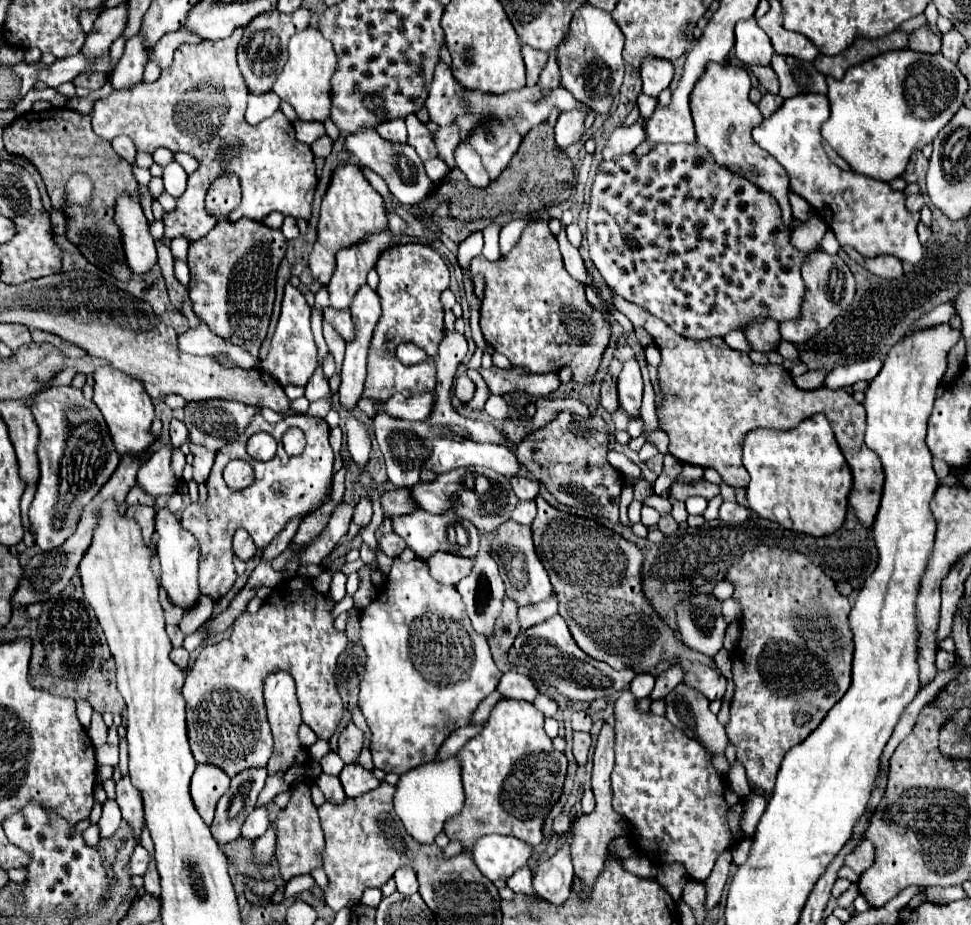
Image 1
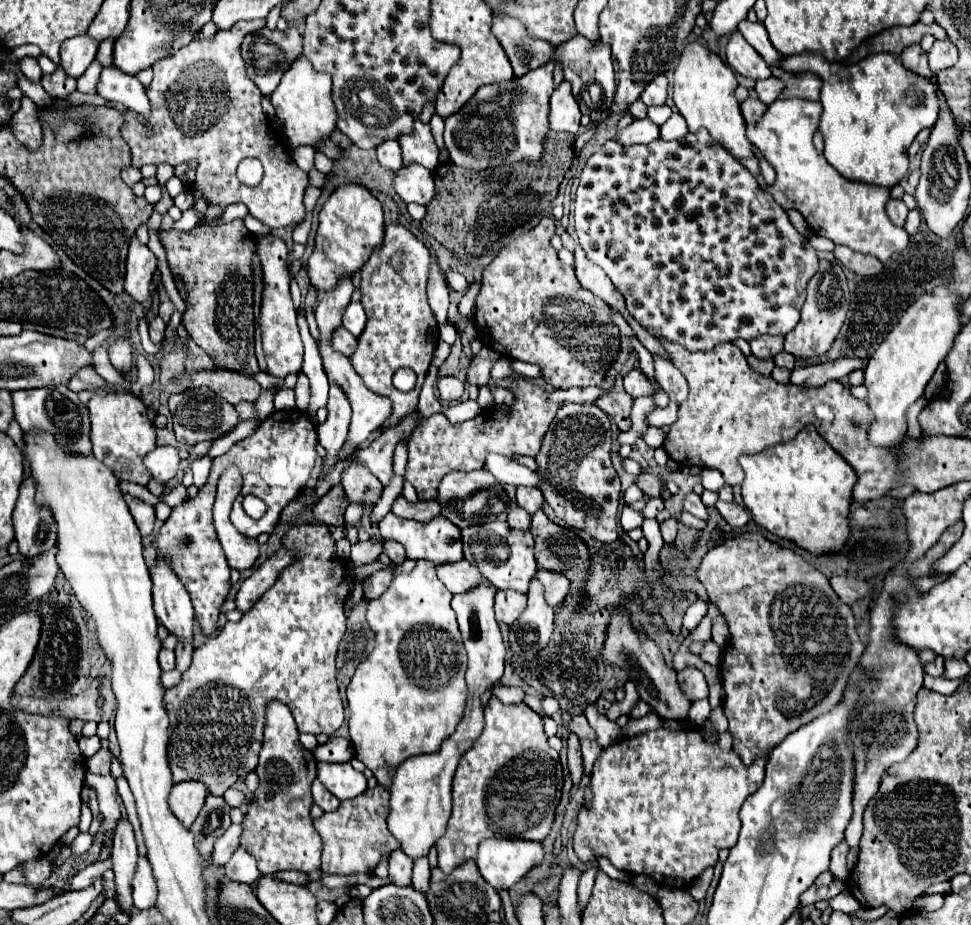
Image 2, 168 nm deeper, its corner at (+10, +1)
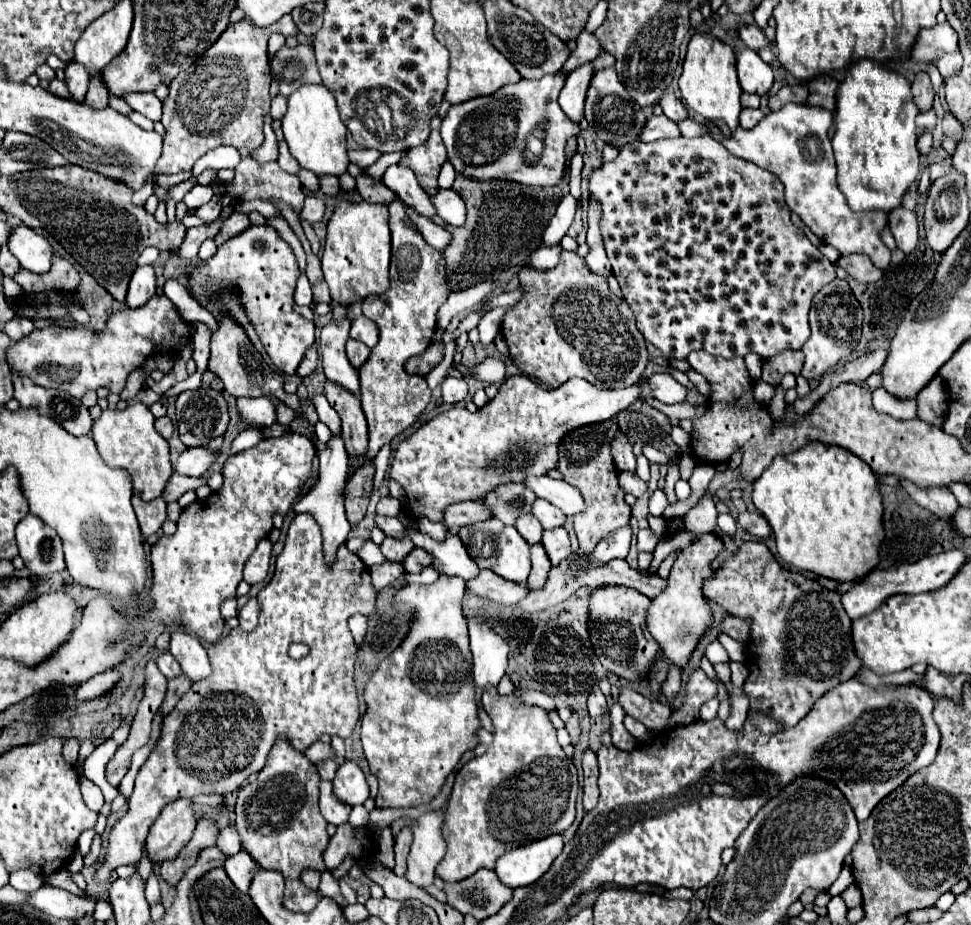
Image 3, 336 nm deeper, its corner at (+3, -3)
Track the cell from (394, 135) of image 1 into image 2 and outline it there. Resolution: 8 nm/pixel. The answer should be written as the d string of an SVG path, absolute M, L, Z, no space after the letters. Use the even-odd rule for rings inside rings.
M388 140L376 148L376 156L380 166L388 168L390 172L398 172L402 168L402 156L400 156L400 146L396 140Z

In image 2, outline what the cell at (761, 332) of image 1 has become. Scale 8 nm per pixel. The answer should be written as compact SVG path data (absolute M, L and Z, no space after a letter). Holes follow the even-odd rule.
M760 336L752 340L750 346L756 358L774 358L778 352L784 350L784 336Z

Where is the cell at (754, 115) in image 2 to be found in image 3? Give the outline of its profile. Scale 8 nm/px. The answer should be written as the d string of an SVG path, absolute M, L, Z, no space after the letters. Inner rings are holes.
M743 108L743 112L741 112L741 116L739 116L739 124L743 126L743 128L753 128L755 124L759 124L761 120L765 118L765 114L763 114L763 110L755 110L755 108Z

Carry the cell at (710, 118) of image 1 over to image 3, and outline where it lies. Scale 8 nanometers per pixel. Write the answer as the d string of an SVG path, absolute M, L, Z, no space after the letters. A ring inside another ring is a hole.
M695 34L687 46L683 74L679 78L679 90L689 112L709 122L723 120L731 132L739 128L739 122L737 122L741 114L739 96L743 90L741 90L741 84L737 82L735 54L727 44L719 42L711 34Z

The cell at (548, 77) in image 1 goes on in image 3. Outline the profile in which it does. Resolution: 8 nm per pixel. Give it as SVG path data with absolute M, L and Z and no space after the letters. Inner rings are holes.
M549 74L539 80L521 80L517 84L507 84L495 94L467 100L463 104L451 106L441 124L441 136L445 140L447 158L455 170L471 180L489 180L489 178L507 178L527 186L555 186L559 184L565 168L565 142L567 138L579 132L579 126L571 122L557 104L557 96L563 88L565 74ZM529 136L537 136L543 144L541 154L529 150Z

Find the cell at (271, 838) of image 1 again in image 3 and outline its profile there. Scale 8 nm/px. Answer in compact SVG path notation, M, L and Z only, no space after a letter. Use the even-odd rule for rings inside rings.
M237 852L235 856L231 856L227 860L227 864L223 866L227 876L231 878L231 882L241 890L241 892L247 892L247 888L251 886L251 876L255 874L255 860L247 854L247 852Z

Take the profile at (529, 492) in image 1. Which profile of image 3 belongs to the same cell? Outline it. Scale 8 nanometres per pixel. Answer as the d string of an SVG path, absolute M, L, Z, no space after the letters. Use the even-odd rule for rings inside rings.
M543 498L535 500L535 504L531 508L531 514L541 522L543 530L551 530L551 528L563 526L563 522L565 522L565 514L559 512L559 508L555 508L551 502L547 502Z

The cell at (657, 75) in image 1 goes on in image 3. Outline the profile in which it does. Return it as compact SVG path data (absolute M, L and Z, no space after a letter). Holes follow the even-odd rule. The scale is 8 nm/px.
M665 92L665 94L661 96L659 106L663 108L663 114L665 114L667 118L675 120L675 122L681 120L681 118L687 118L687 108L685 108L685 104L683 104L679 98L675 98L673 94L669 94L669 92Z

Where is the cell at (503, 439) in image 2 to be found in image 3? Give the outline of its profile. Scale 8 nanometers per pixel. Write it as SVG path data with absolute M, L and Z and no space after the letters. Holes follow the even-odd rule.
M523 374L509 376L503 380L497 396L483 408L479 408L475 414L471 414L467 408L451 408L425 422L421 428L417 428L413 436L403 440L395 450L391 478L395 478L407 492L407 516L425 516L431 522L441 522L445 508L453 502L477 500L499 484L523 482L527 476L547 474L547 470L555 468L557 464L557 444L567 432L591 422L609 420L617 412L633 404L637 398L637 386L623 390L599 390L587 380L571 378L563 386L553 390L543 388L543 384Z

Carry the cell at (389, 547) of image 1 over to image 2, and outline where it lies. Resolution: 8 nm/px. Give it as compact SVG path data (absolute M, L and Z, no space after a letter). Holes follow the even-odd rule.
M384 542L384 552L388 554L388 558L392 560L392 564L402 564L406 560L406 552L404 552L404 546L398 544L398 542Z

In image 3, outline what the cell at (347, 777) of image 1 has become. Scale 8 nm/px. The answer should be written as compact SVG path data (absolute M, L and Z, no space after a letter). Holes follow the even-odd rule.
M355 762L341 764L333 778L333 792L341 802L349 806L363 804L369 798L369 784L363 770Z

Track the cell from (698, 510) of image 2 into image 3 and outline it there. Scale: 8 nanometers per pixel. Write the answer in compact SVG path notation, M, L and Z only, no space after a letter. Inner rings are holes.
M719 514L719 516L717 516L717 526L719 526L719 528L725 532L725 534L735 536L737 522L733 520L733 516L731 516L731 514Z

